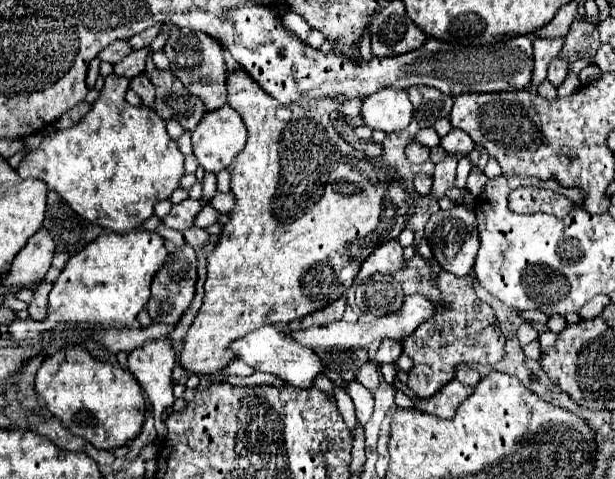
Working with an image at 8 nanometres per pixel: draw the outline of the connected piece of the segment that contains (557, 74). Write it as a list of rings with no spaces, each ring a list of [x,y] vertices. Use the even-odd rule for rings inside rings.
[[[558,57],[552,59],[552,63],[548,67],[548,81],[554,83],[554,87],[558,87],[564,81],[566,73],[568,73],[568,63],[562,61],[562,59],[558,59]]]

